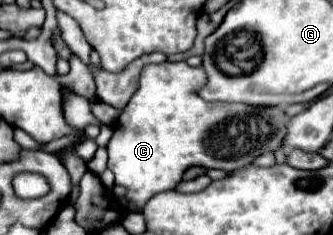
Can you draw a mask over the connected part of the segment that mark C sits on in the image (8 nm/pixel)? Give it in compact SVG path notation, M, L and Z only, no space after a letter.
M180 61L180 63L158 63L158 65L146 65L142 75L140 75L140 87L138 91L134 93L134 97L130 99L130 103L124 107L118 123L114 125L114 133L112 133L112 139L108 143L108 169L116 175L116 185L124 185L128 189L126 193L126 199L128 201L134 201L138 205L138 209L144 207L144 203L148 201L148 197L154 197L156 193L162 193L162 191L170 191L174 189L180 181L182 181L182 173L188 169L188 167L208 167L208 169L224 169L224 171L236 171L236 169L242 169L246 165L250 165L258 155L262 153L268 153L268 151L278 151L282 149L284 145L284 137L286 137L286 123L290 121L290 117L284 113L284 107L254 107L254 105L240 105L240 103L206 103L198 91L206 85L206 73L202 67L190 67L188 63Z

